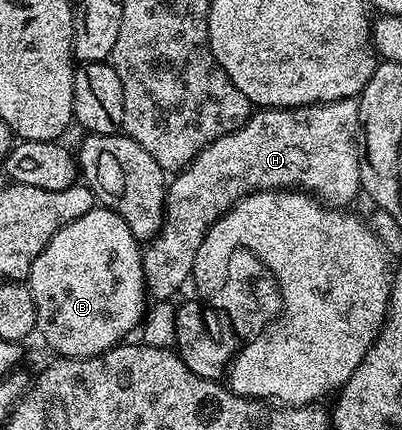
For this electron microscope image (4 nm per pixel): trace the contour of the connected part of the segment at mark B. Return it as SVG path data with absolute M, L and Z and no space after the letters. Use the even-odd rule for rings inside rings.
M95 208L84 212L72 224L60 228L48 240L44 252L36 256L30 269L28 285L36 304L37 333L63 358L91 358L119 345L130 333L141 327L148 309L146 277L142 268L143 247L132 236L132 228L124 224L116 212Z

